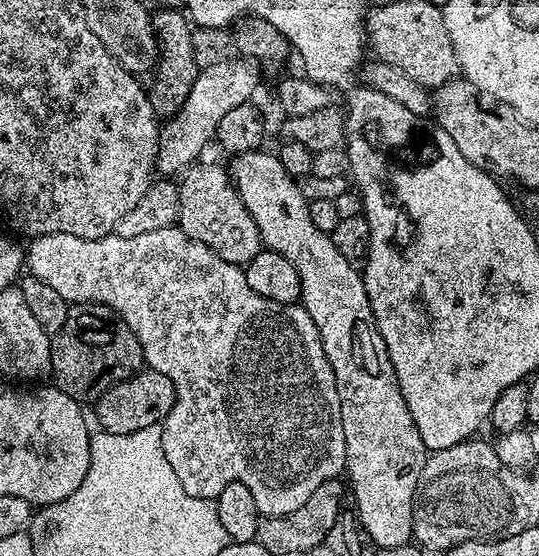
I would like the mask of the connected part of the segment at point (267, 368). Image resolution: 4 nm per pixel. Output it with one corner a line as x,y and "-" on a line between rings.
177,226
152,230
148,234
139,234
137,238
120,238
111,234
109,236
101,236
95,240
89,240
88,238
76,238
76,234
60,234
57,232
47,236
35,236
29,241
29,244
30,249
27,247
24,252
24,264
28,269
29,275
40,278
40,282
48,282
48,286
52,286
52,290
56,290
56,294
60,294
60,298
64,298
70,304
102,304
106,308
113,310
116,315
121,316
122,321
132,330
132,334
136,334
136,338
142,347
142,359
145,367
164,374
164,378
168,378
168,382
172,382
172,386
176,390
176,398
172,410
164,421
162,441
164,442
164,454
168,454
168,463
172,465
172,470
176,470
176,478
180,478
180,486
184,486
184,490
189,496
213,501
220,494
220,490
224,490
224,486
228,486
228,482
244,482
244,486
248,486
248,490
252,490
252,499
256,501
258,511
263,517
280,517
292,514
294,510
300,509
300,506
308,502
308,498
312,497
312,494
315,493
317,487
321,486
322,482
328,482
329,479
339,479
343,475
346,467
346,447
344,446
344,426
340,418
340,394
336,390
336,378
334,377
332,366
324,354
324,346
322,345
320,334
316,330
312,318
306,313
301,303
281,304
280,302
272,302
272,298
260,298
260,294
256,294
256,290
252,290
252,286
248,286
248,278
239,265
226,262
224,258
220,258
220,254
216,254
208,246
196,242
191,236
184,234
181,228

